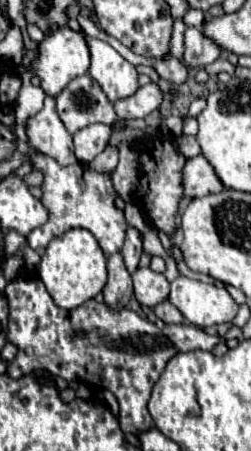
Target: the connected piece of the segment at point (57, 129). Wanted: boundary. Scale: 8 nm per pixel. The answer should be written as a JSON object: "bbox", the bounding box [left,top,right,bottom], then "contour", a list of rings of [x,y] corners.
{"bbox":[27,98,77,166],"contour":[[[45,98],[43,110],[27,120],[27,136],[41,154],[55,158],[61,166],[77,164],[71,134],[55,112],[55,100]]]}

